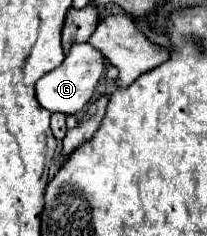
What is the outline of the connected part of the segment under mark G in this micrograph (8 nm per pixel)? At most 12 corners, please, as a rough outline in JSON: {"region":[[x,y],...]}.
{"region":[[75,43],[37,81],[37,101],[73,115],[91,99],[105,57]]}

